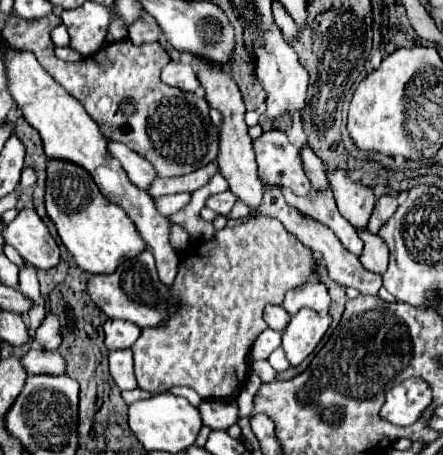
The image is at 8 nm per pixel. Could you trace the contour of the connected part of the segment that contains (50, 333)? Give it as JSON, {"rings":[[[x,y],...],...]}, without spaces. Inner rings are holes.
{"rings":[[[47,313],[45,319],[41,321],[41,325],[37,327],[37,339],[39,339],[39,343],[41,343],[43,349],[47,349],[47,351],[57,351],[59,345],[63,343],[59,317],[55,317],[53,313]]]}

